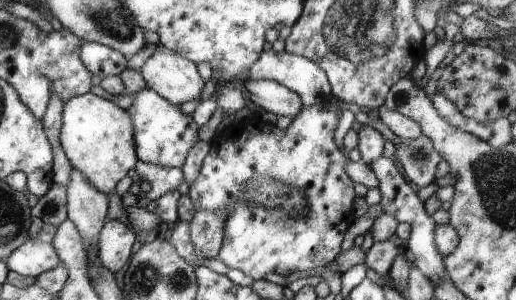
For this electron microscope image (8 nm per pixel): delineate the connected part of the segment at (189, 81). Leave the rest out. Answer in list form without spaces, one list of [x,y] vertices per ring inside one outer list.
[[[173,53],[151,55],[139,70],[146,85],[166,101],[180,106],[186,101],[200,101],[204,79],[194,62]]]

